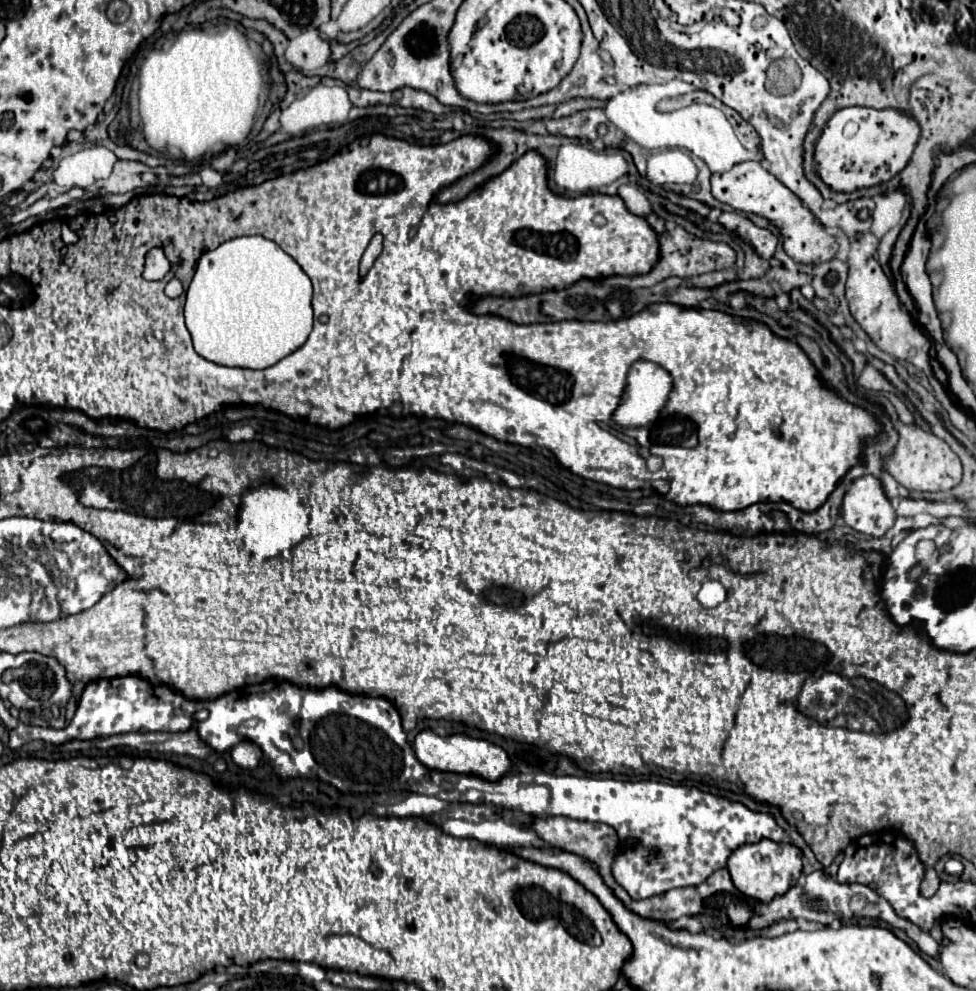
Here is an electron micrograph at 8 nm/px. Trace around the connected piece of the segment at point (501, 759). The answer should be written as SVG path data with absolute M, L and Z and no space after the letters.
M421 730L415 736L413 750L415 750L415 756L419 758L419 762L423 762L427 768L433 768L433 770L477 774L477 776L483 776L487 780L499 780L503 774L507 774L511 770L511 760L507 758L503 748L499 748L499 746L487 742L487 740L471 738L471 736L465 736L465 734L439 736L431 730Z

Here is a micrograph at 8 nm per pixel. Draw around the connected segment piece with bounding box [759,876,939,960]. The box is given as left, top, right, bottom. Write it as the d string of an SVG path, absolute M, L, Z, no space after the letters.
M805 876L805 880L801 880L799 884L795 884L787 894L775 896L769 904L763 904L763 924L759 924L759 928L771 926L779 920L813 920L813 922L821 922L821 924L829 924L835 918L843 918L843 920L851 920L851 918L879 918L887 924L891 924L893 928L903 928L907 932L907 936L919 946L921 952L925 952L931 958L939 958L939 944L931 938L931 934L919 930L919 926L899 918L895 914L895 910L891 908L891 904L881 898L879 894L875 894L871 888L861 886L861 884L841 884L841 882L833 882L831 878L823 878L823 876Z

